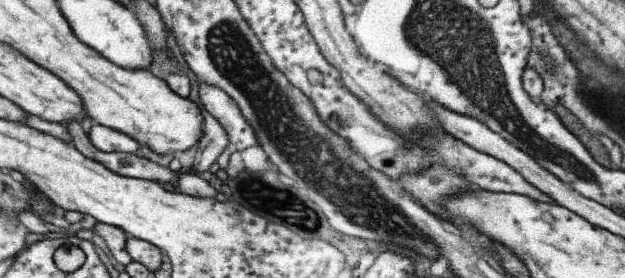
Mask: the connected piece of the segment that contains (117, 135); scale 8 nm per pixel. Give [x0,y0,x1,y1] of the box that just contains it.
[88,124,140,154]

